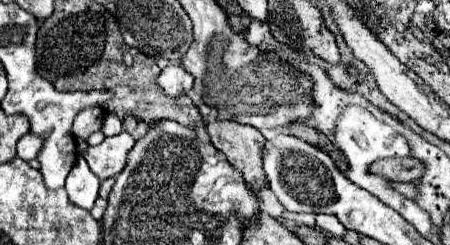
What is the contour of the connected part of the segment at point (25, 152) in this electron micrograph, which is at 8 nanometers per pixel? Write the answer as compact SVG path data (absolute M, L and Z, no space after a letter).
M27 133L27 135L23 135L23 137L17 141L17 157L25 159L25 161L31 161L31 159L35 159L37 153L41 151L41 145L43 145L43 137L41 137L41 135Z

